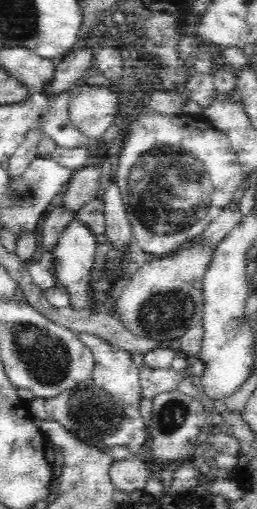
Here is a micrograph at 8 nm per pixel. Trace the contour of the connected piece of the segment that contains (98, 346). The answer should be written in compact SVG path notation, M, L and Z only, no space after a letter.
M79 334L79 339L92 351L95 363L93 373L88 382L73 387L68 393L54 396L54 398L35 398L27 404L33 418L43 421L56 421L70 434L76 436L83 446L99 448L99 450L110 450L114 446L125 446L130 449L132 455L142 452L144 445L148 442L149 433L147 427L142 423L139 406L143 397L139 381L139 366L132 361L132 353L110 344L93 334Z

